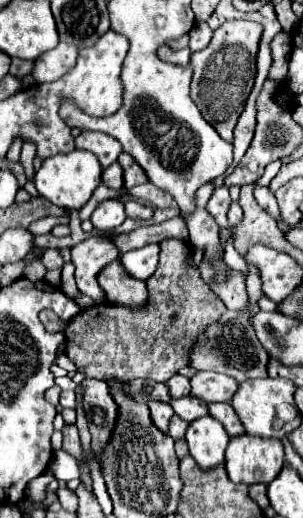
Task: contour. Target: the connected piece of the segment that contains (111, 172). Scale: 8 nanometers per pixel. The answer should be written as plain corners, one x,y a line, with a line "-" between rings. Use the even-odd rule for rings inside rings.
117,162
103,170
103,184
113,188
113,190
123,188
123,170
121,170
121,166

